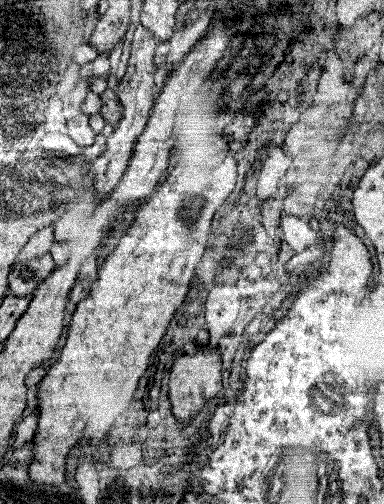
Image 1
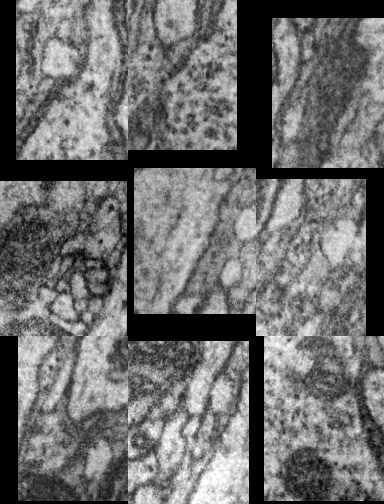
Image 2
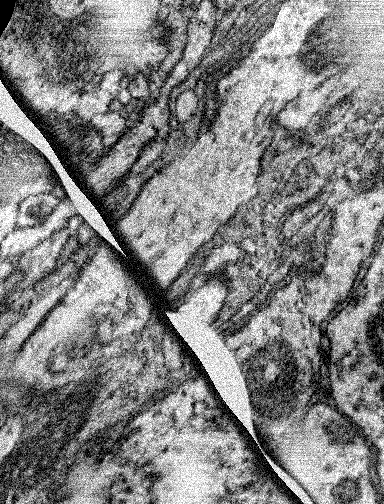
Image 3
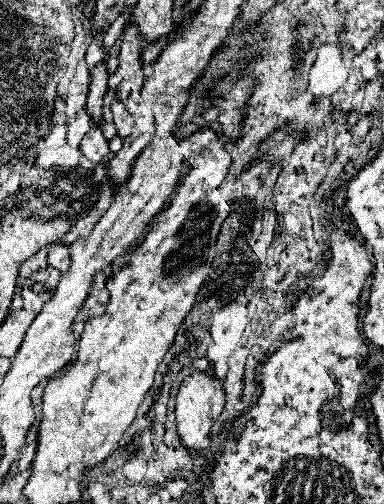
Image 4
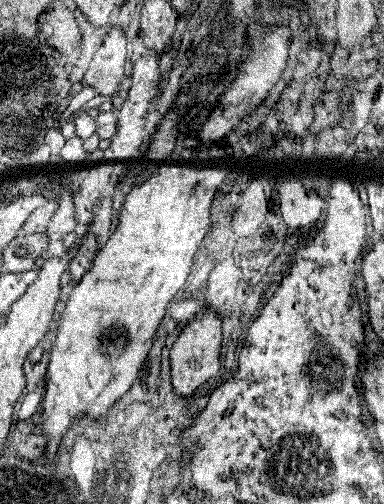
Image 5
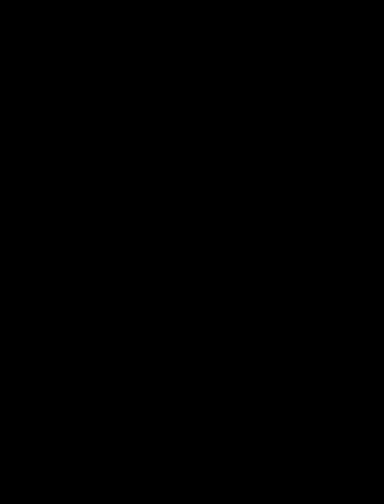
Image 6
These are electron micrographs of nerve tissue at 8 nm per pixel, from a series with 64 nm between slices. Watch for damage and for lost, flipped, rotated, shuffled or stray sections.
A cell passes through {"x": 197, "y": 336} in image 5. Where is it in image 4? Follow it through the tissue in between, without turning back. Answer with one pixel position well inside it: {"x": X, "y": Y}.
{"x": 201, "y": 400}

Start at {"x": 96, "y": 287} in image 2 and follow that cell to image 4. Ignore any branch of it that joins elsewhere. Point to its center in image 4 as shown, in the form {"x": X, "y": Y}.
{"x": 126, "y": 125}

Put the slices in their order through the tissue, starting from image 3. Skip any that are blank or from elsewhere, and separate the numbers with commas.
3, 2, 5, 1, 4

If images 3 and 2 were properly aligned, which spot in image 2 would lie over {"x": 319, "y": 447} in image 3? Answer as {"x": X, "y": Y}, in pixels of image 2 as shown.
{"x": 381, "y": 405}

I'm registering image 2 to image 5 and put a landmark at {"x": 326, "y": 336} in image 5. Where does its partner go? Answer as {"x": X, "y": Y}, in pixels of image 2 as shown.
{"x": 334, "y": 351}

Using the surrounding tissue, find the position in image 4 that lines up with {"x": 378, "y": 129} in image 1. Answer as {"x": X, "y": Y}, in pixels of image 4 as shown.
{"x": 371, "y": 118}

